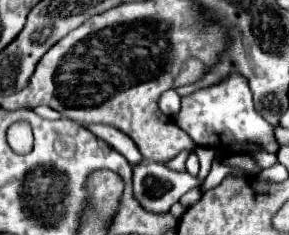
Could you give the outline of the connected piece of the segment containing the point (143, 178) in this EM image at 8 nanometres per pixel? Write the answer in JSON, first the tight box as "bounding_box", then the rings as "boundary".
{"bounding_box":[134,161,202,213],"boundary":[[[144,161],[134,167],[134,197],[150,213],[166,213],[192,187],[202,187],[202,179],[190,173],[166,169],[162,163]]]}

